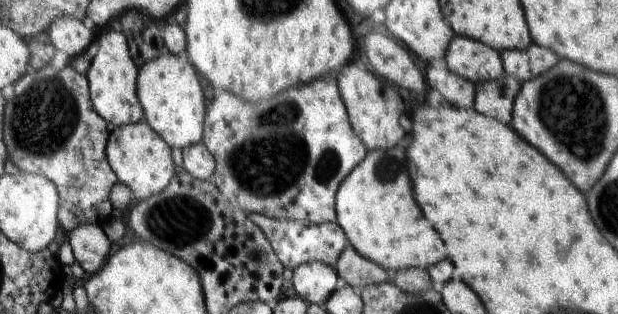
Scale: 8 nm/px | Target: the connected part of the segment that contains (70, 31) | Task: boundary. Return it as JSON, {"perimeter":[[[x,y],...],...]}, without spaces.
{"perimeter":[[[70,17],[57,18],[49,27],[48,34],[51,43],[55,46],[56,51],[64,51],[72,57],[81,55],[87,50],[87,47],[92,43],[92,31],[82,22]]]}

